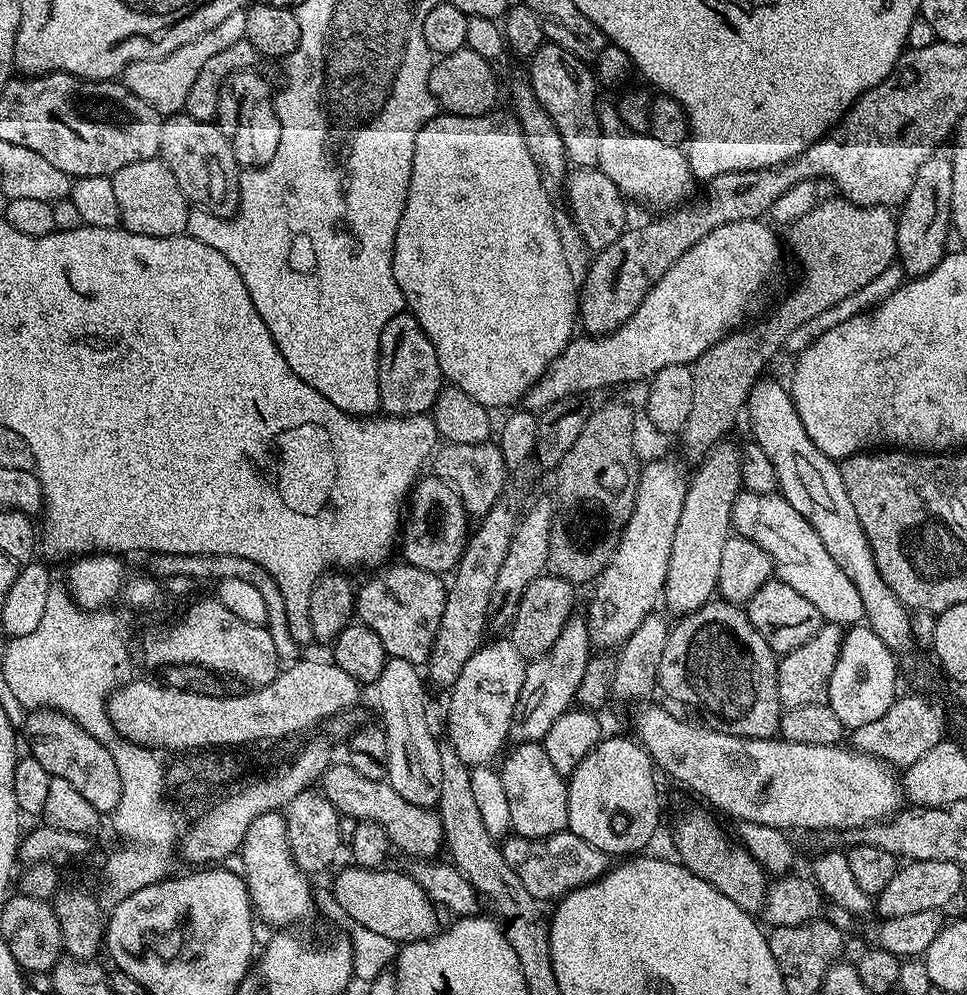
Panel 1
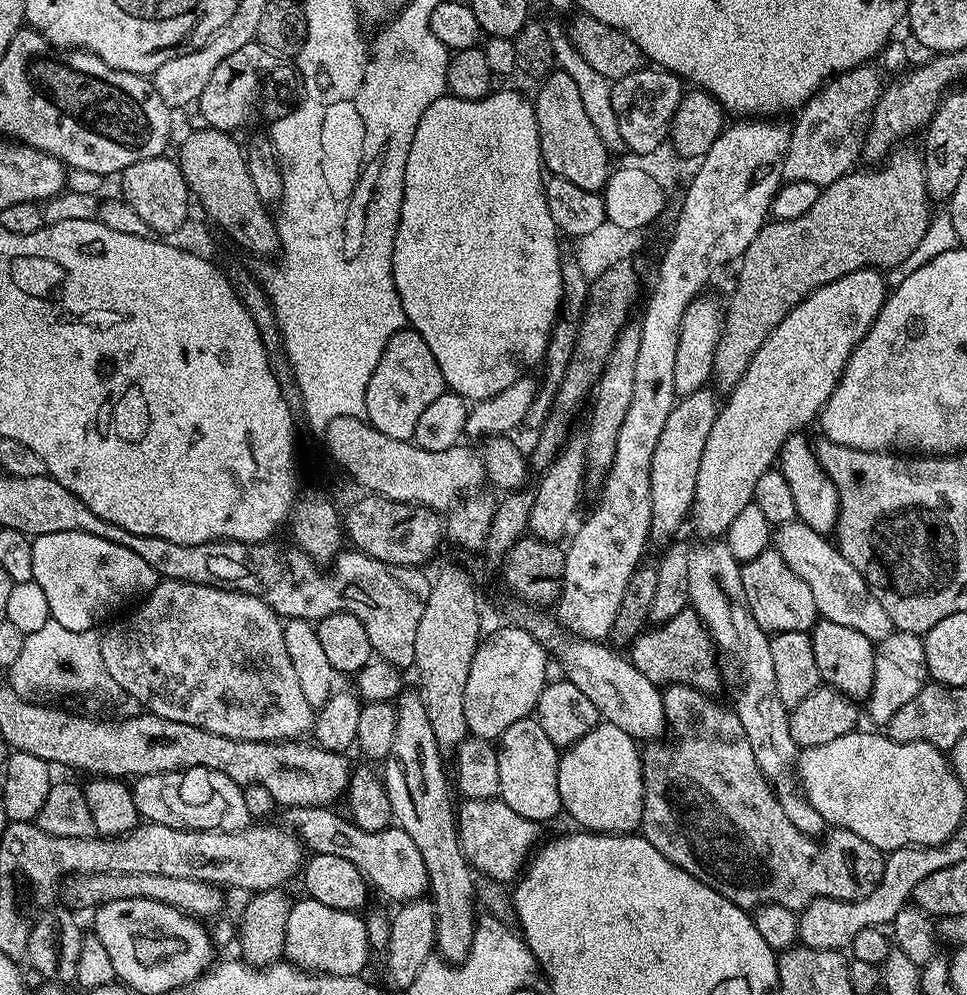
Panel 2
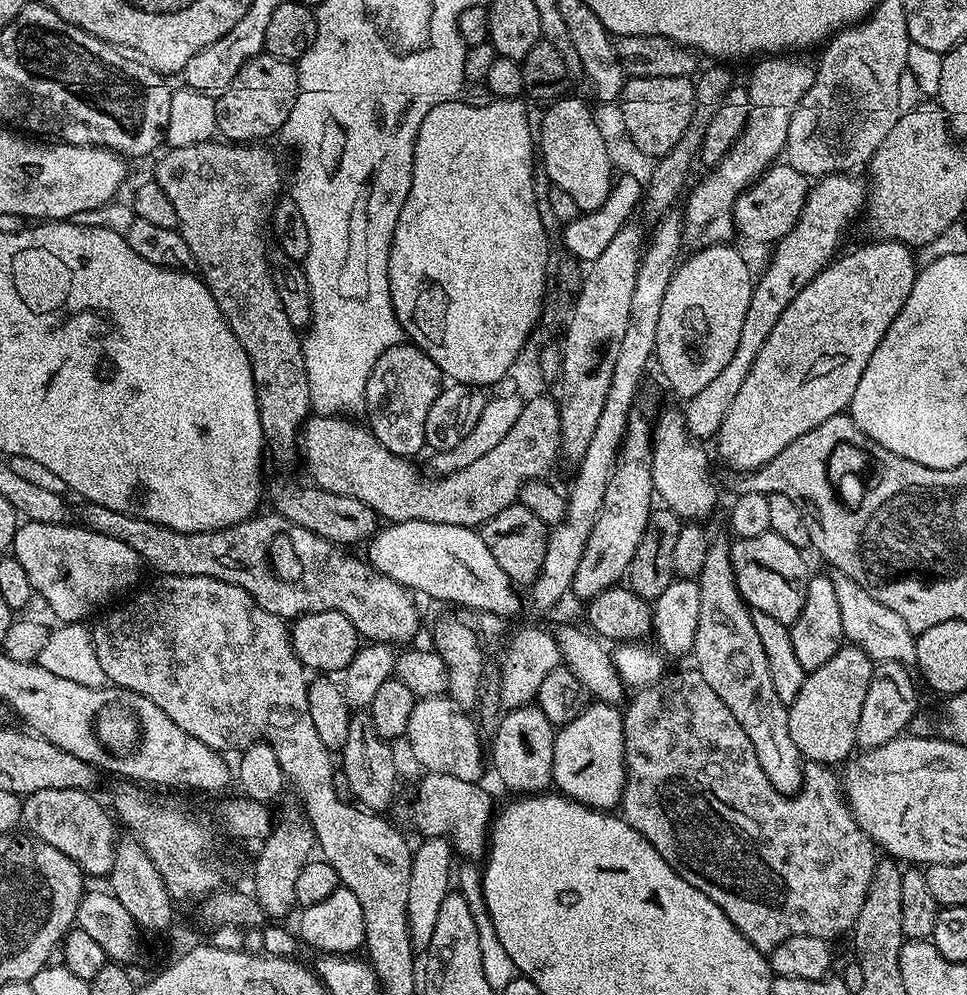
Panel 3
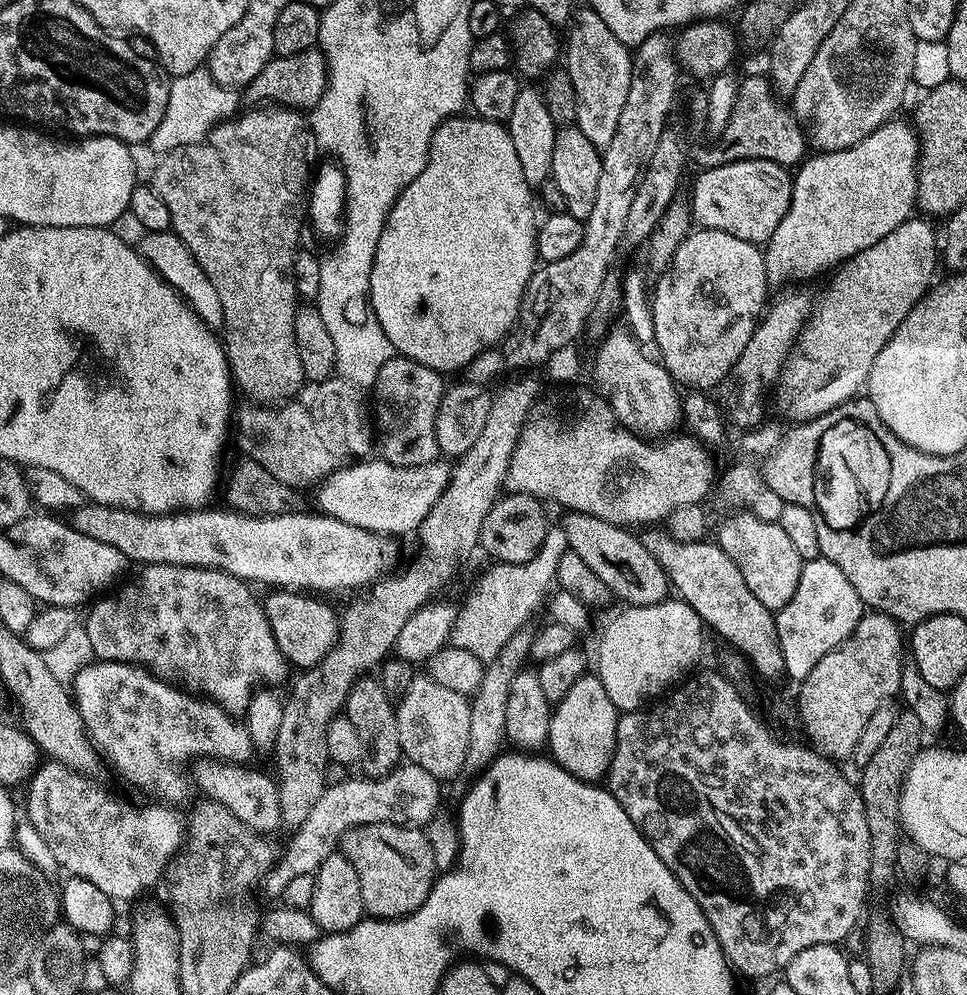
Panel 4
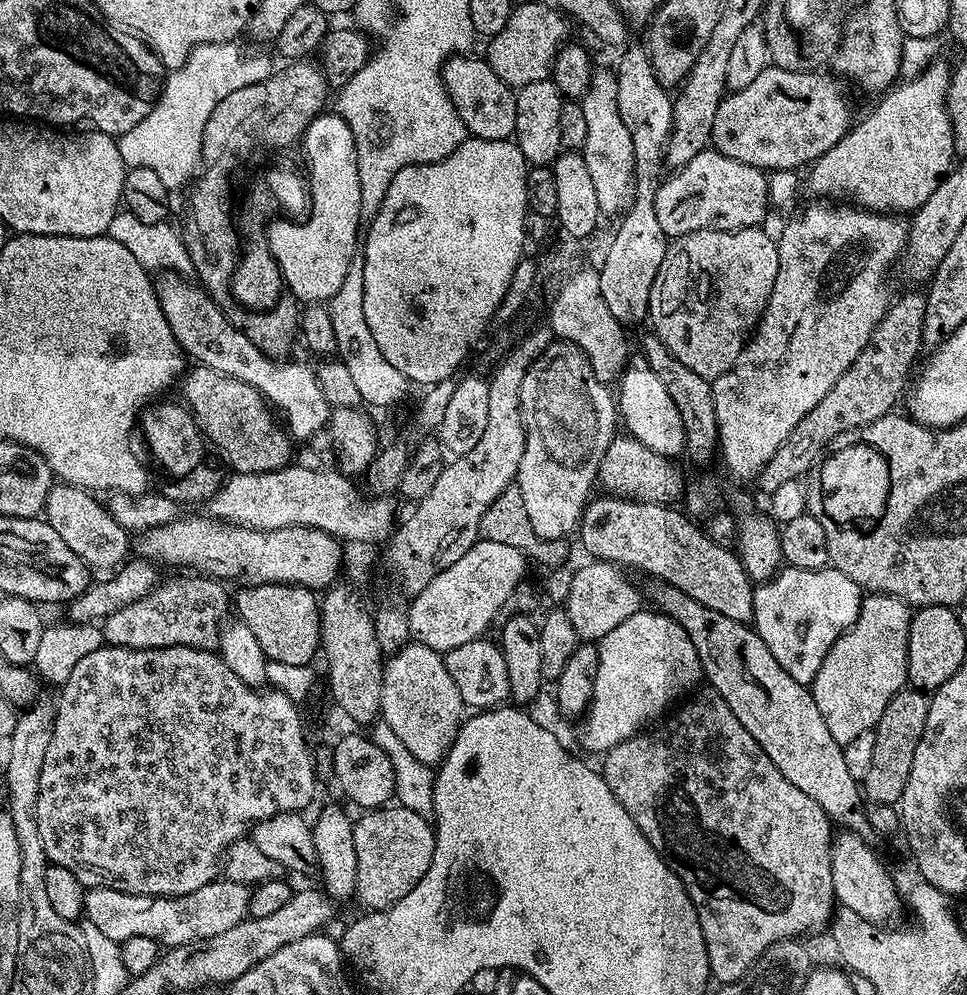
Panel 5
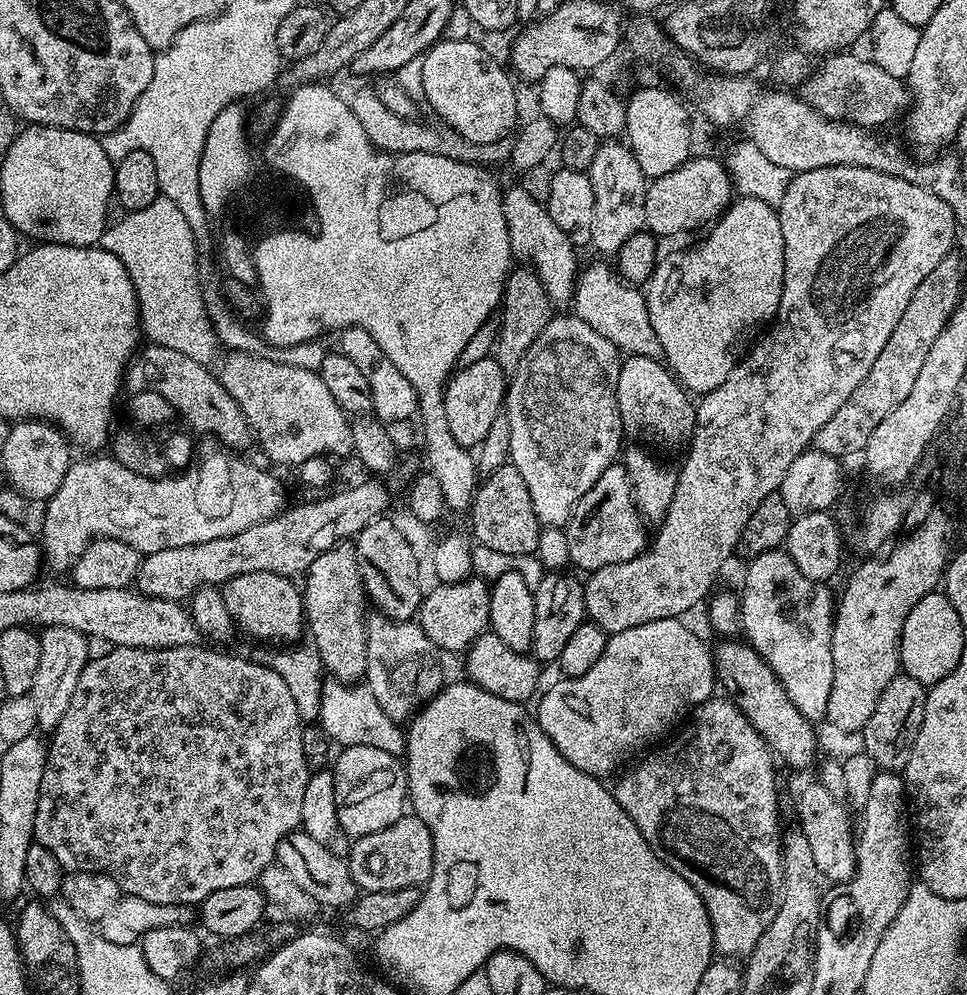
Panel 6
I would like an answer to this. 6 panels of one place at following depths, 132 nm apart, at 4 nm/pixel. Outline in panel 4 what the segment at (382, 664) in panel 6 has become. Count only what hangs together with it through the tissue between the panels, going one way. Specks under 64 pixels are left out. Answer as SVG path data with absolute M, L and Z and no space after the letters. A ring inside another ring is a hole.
M427 674L413 675L412 681L398 698L395 713L398 742L403 755L422 770L444 782L451 776L463 773L466 762L467 743L470 735L471 703L469 697L454 694L447 686L438 686Z

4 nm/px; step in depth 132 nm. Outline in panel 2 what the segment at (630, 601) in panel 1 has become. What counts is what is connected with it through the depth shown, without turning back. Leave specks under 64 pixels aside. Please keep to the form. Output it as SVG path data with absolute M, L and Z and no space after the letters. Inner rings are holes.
M705 386L688 396L680 396L670 410L670 418L666 418L666 426L662 426L658 447L650 458L650 536L653 541L671 541L692 511L702 450L706 450L706 438L710 438L714 418L721 409L715 394L711 387Z

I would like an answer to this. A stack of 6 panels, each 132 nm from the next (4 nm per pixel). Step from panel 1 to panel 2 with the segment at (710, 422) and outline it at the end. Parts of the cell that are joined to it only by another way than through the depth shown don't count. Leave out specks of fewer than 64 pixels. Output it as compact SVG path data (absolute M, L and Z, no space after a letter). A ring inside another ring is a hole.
M897 146L893 148L879 166L868 166L865 172L853 170L842 178L827 181L820 188L820 193L814 201L814 206L811 206L806 214L801 214L798 218L790 218L789 220L777 219L775 222L765 223L764 227L760 229L760 233L754 238L754 242L750 242L750 246L744 251L744 255L738 261L740 273L736 276L736 285L732 288L732 297L728 300L728 308L726 304L722 312L720 337L718 338L718 346L714 350L714 364L712 366L712 380L717 389L724 388L723 390L731 390L735 388L736 383L742 378L742 374L746 374L746 370L750 366L754 354L760 349L762 342L766 342L766 338L778 326L778 322L782 322L782 318L786 318L786 314L790 314L790 310L794 310L794 306L798 306L798 302L805 300L814 290L818 290L838 278L842 278L846 274L854 274L854 270L862 270L863 268L889 270L888 268L896 268L903 260L908 260L915 254L916 247L923 242L924 235L928 232L928 207L930 207L930 201L928 191L926 190L924 157L917 149L915 152L912 148L904 147Z

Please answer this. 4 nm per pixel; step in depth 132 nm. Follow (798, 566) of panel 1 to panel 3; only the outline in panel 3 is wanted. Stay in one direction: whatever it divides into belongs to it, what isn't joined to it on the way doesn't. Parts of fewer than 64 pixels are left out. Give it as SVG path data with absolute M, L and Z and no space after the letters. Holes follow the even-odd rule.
M840 574L835 577L834 594L838 594L838 610L842 614L842 630L845 637L855 647L862 649L873 662L890 660L899 664L915 665L916 636L906 626L906 622L902 622L902 618L898 618L898 614L894 614L894 610L882 606L882 602L878 602L849 576Z

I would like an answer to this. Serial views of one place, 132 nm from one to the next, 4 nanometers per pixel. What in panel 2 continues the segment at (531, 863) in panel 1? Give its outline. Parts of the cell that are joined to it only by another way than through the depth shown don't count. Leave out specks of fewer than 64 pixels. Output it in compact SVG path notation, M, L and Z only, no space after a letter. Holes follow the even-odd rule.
M499 798L465 799L463 803L454 816L462 854L479 875L481 872L481 877L497 882L515 881L533 855L534 849L541 843L541 825L530 818L522 818L522 814L514 814L514 810L510 810L510 806L506 806L506 802Z

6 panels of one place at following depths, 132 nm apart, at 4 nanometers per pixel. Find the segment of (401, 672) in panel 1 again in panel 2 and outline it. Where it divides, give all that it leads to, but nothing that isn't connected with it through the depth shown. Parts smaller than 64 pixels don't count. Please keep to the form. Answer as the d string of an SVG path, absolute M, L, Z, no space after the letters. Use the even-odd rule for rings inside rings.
M405 690L395 701L398 726L394 729L394 746L386 767L386 787L395 823L418 846L422 862L426 862L430 899L436 905L435 951L444 958L460 958L472 944L478 919L478 884L472 881L474 869L460 849L456 834L454 804L448 797L450 776L444 773L440 761L442 749L430 730L430 718L426 718L426 706L419 691Z

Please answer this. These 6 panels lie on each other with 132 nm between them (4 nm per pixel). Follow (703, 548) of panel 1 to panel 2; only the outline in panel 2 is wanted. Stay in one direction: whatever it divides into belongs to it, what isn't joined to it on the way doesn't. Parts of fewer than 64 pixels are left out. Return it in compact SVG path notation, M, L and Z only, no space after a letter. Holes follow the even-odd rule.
M863 268L854 270L854 274L846 274L834 282L814 290L805 300L798 302L798 306L794 306L794 310L790 310L790 314L786 314L786 318L782 318L782 322L778 322L778 326L768 335L766 342L762 342L762 346L756 351L746 370L746 374L742 374L742 378L736 383L735 388L727 393L728 401L723 401L720 412L714 418L714 427L710 429L710 438L706 438L706 450L702 450L702 463L698 466L698 486L694 486L694 502L690 513L690 524L693 524L704 535L701 537L720 538L727 533L730 522L734 522L734 518L738 518L739 511L744 510L748 504L752 503L754 485L758 482L758 478L762 478L762 474L766 474L766 470L777 463L780 448L784 445L786 438L797 435L811 420L813 423L819 417L821 410L824 409L824 403L828 401L830 394L834 394L840 377L844 374L844 367L848 365L850 354L855 350L856 344L868 333L874 318L878 318L884 305L884 299L888 297L890 284L884 281L884 276L883 271L875 268Z

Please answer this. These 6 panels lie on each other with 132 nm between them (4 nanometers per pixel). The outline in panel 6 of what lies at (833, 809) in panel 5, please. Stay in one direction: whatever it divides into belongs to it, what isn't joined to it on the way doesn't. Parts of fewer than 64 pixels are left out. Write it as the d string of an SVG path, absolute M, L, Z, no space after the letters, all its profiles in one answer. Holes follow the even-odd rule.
M724 638L714 648L714 663L719 687L740 708L740 713L758 730L777 757L792 768L808 768L817 763L816 732L813 721L805 718L790 700L782 682L751 644L740 638Z

